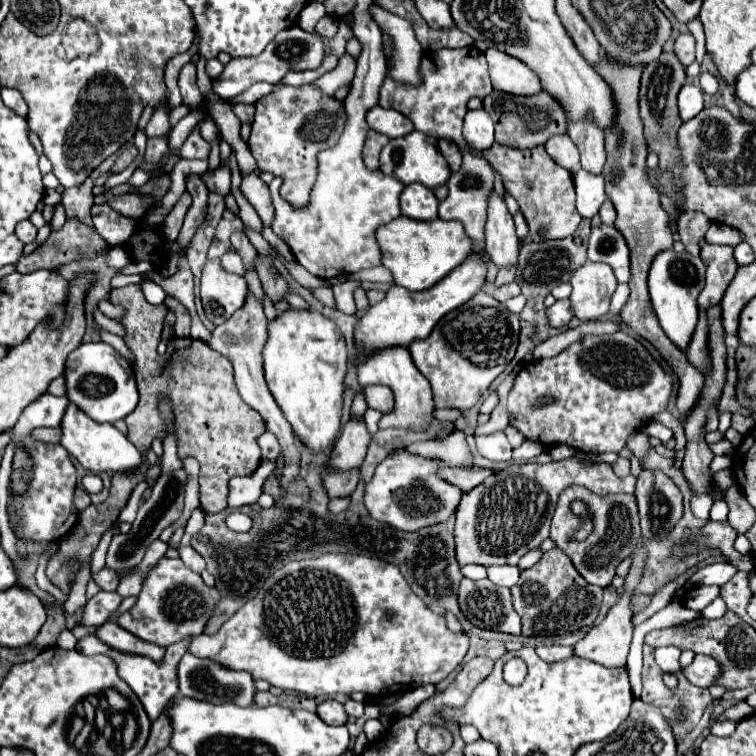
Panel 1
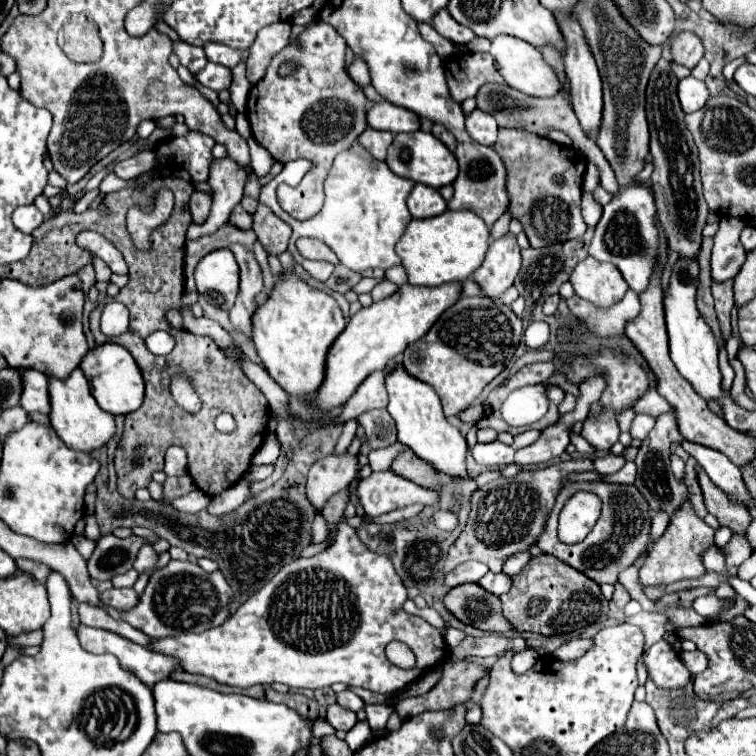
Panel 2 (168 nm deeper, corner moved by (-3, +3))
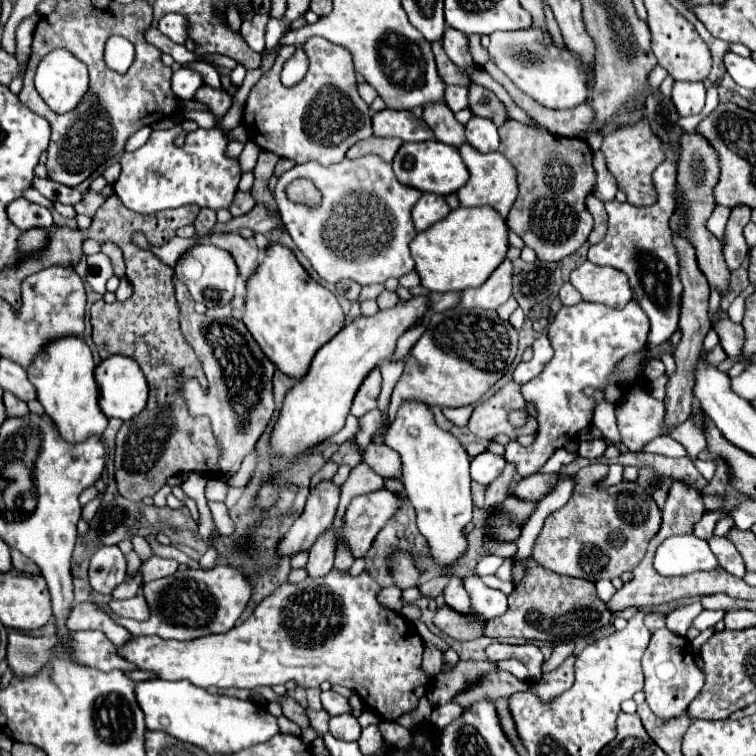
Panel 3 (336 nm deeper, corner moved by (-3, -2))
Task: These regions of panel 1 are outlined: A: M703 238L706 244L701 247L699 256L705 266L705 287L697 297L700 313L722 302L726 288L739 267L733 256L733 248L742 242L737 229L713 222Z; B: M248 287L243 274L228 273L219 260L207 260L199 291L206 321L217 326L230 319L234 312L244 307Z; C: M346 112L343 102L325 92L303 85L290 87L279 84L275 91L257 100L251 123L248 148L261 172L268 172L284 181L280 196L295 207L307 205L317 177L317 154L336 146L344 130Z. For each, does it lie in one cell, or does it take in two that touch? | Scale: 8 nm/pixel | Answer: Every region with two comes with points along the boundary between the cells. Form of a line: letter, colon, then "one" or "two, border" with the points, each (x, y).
A: two, border (706, 244), (727, 244), (732, 248)
B: one
C: one

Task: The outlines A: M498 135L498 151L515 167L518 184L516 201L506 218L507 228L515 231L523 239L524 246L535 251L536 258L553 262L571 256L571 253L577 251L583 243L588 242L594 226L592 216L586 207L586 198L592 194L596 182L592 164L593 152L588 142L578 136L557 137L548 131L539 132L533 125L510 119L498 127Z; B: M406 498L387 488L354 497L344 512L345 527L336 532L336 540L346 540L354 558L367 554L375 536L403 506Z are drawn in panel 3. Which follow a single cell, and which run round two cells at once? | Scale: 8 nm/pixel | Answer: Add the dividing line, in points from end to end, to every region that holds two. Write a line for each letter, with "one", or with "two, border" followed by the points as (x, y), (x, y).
A: one
B: one

